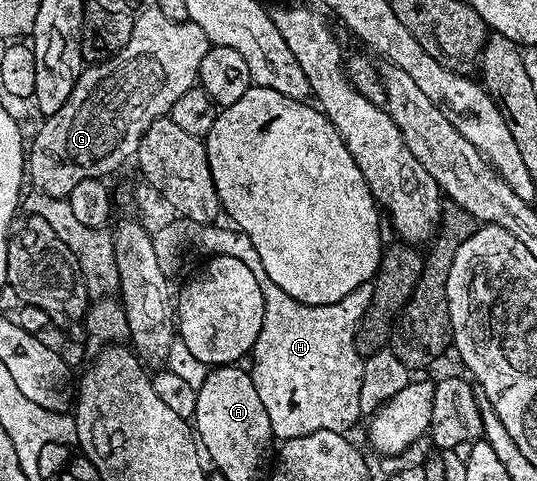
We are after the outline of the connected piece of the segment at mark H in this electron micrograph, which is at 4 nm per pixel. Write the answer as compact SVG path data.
M175 220L160 233L154 234L155 250L159 260L170 263L179 253L179 248L186 241L195 241L195 245L206 255L229 255L241 259L249 271L261 283L261 295L265 299L265 315L261 323L261 331L257 335L257 343L249 354L249 372L253 386L257 389L265 412L269 415L271 432L280 442L297 439L301 435L313 435L317 431L333 431L346 434L361 420L361 379L363 378L364 358L359 356L355 346L355 338L361 329L361 322L366 318L367 308L373 299L374 284L368 283L357 287L357 291L349 291L345 299L332 305L306 305L281 291L269 275L265 275L265 267L257 255L257 247L253 247L253 239L234 228L222 229L222 224L198 225L192 221Z

